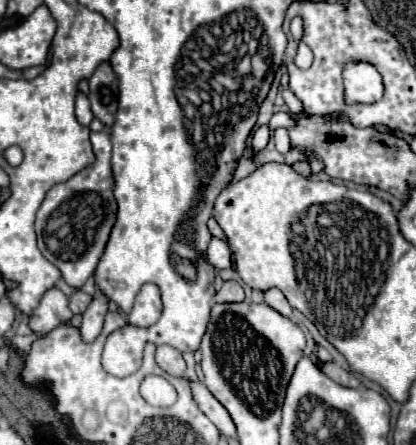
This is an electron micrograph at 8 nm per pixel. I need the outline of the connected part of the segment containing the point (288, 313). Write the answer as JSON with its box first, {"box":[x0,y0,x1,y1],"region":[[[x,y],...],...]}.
{"box":[264,288,294,318],"region":[[[278,288],[264,292],[264,302],[266,302],[268,306],[272,306],[276,312],[280,312],[282,316],[286,316],[286,318],[292,318],[292,316],[294,316],[294,314],[292,314],[292,306],[288,304],[286,296],[284,296]]]}

